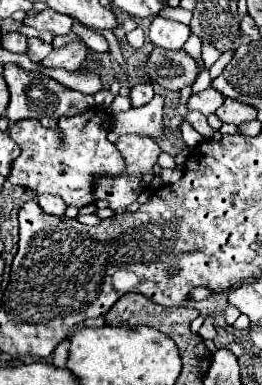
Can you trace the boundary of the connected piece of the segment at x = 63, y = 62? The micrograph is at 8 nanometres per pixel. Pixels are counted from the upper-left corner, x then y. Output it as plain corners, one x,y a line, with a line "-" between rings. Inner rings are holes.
75,40
71,44
65,44
63,48
57,48
49,54
49,58
45,58
43,66
55,66
55,68
65,68
65,70
79,70
81,64
87,60
87,56
91,54
91,50
81,42

